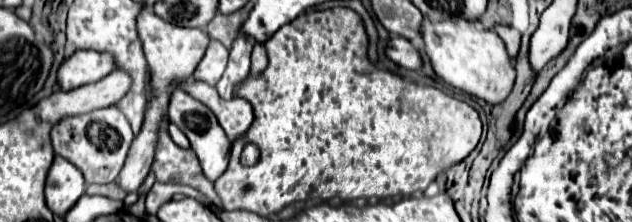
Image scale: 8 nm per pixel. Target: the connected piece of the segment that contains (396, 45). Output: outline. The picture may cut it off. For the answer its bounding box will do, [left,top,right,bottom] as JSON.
[387,37,423,71]

